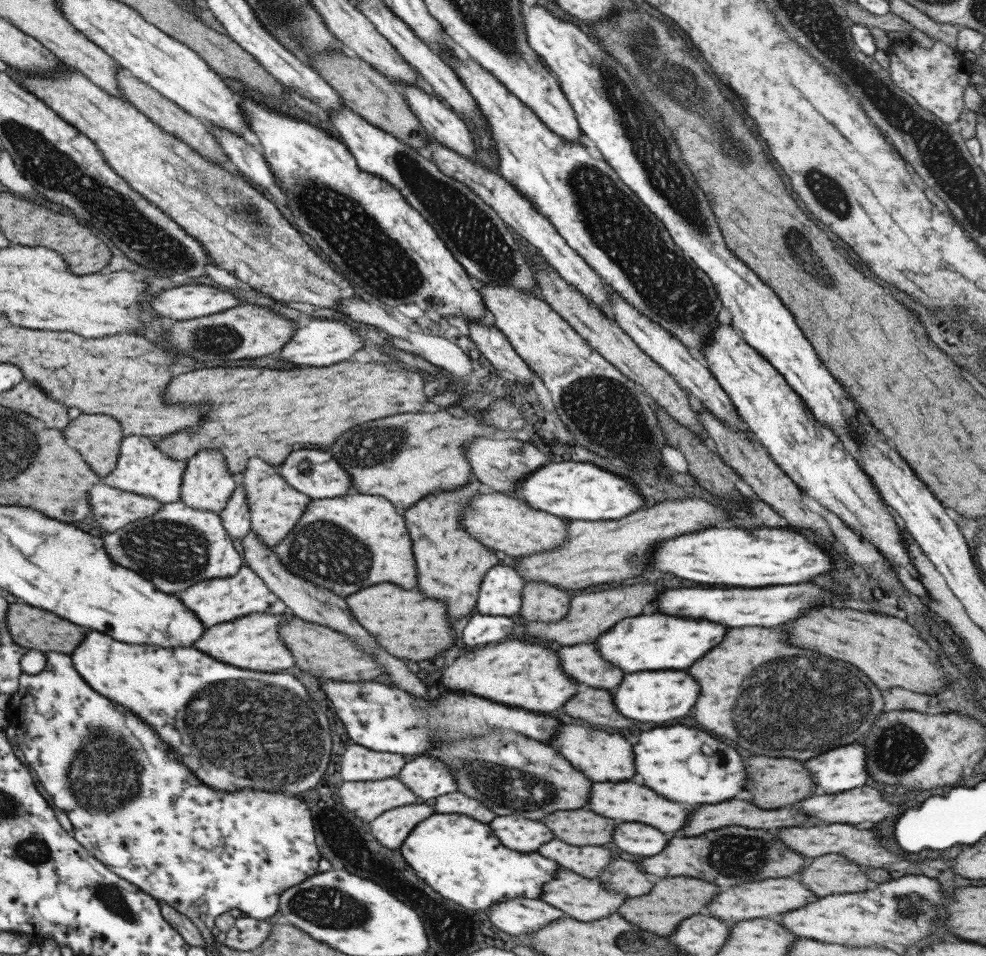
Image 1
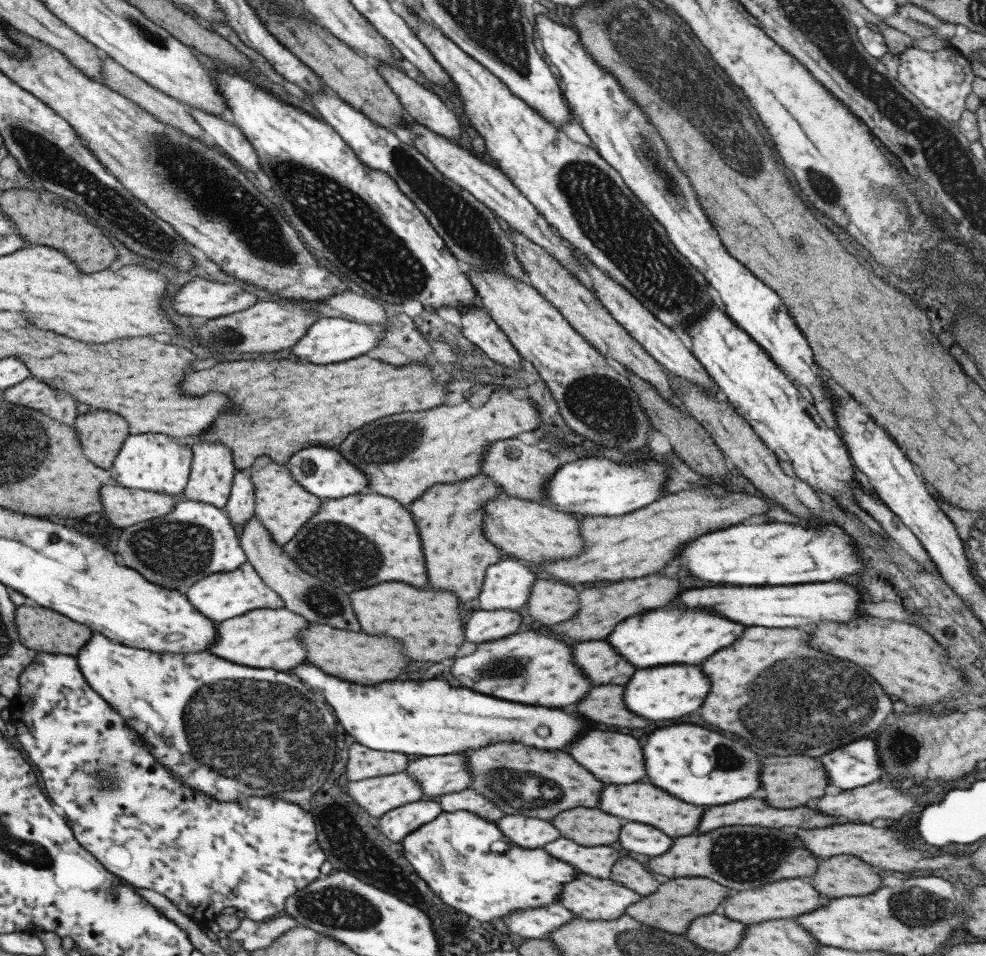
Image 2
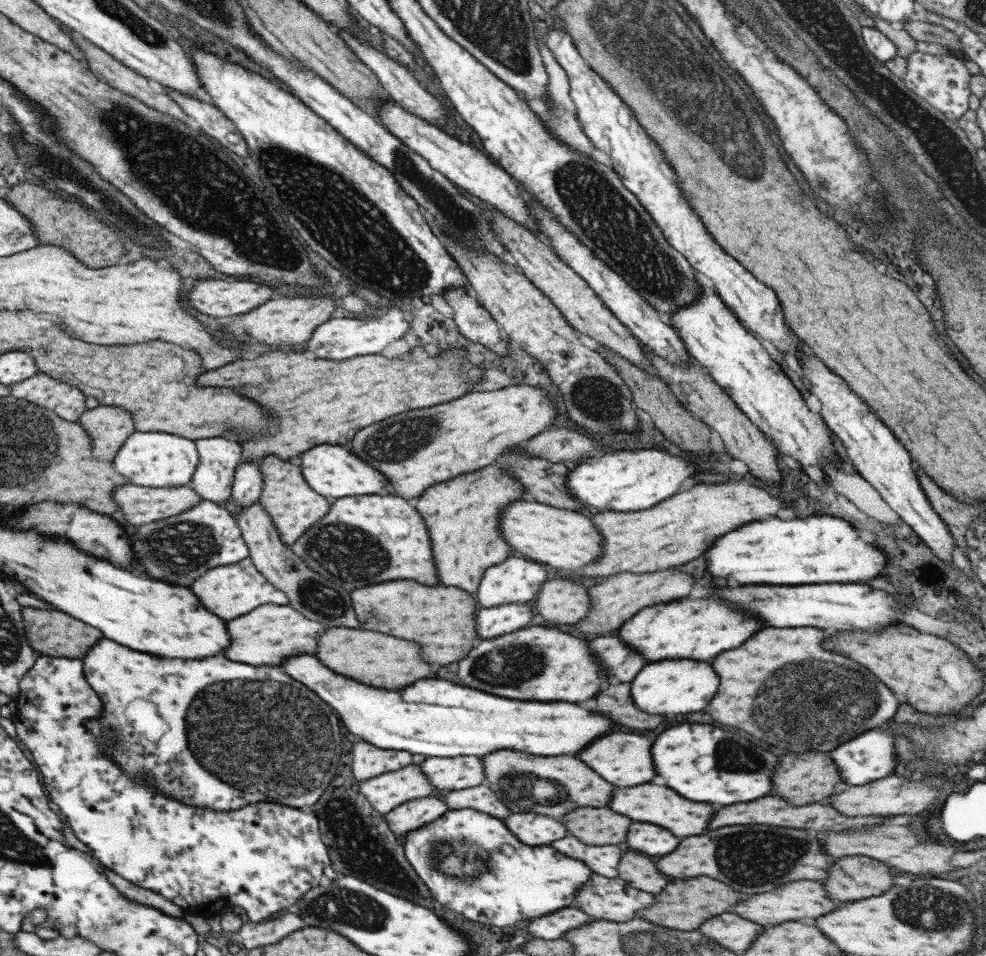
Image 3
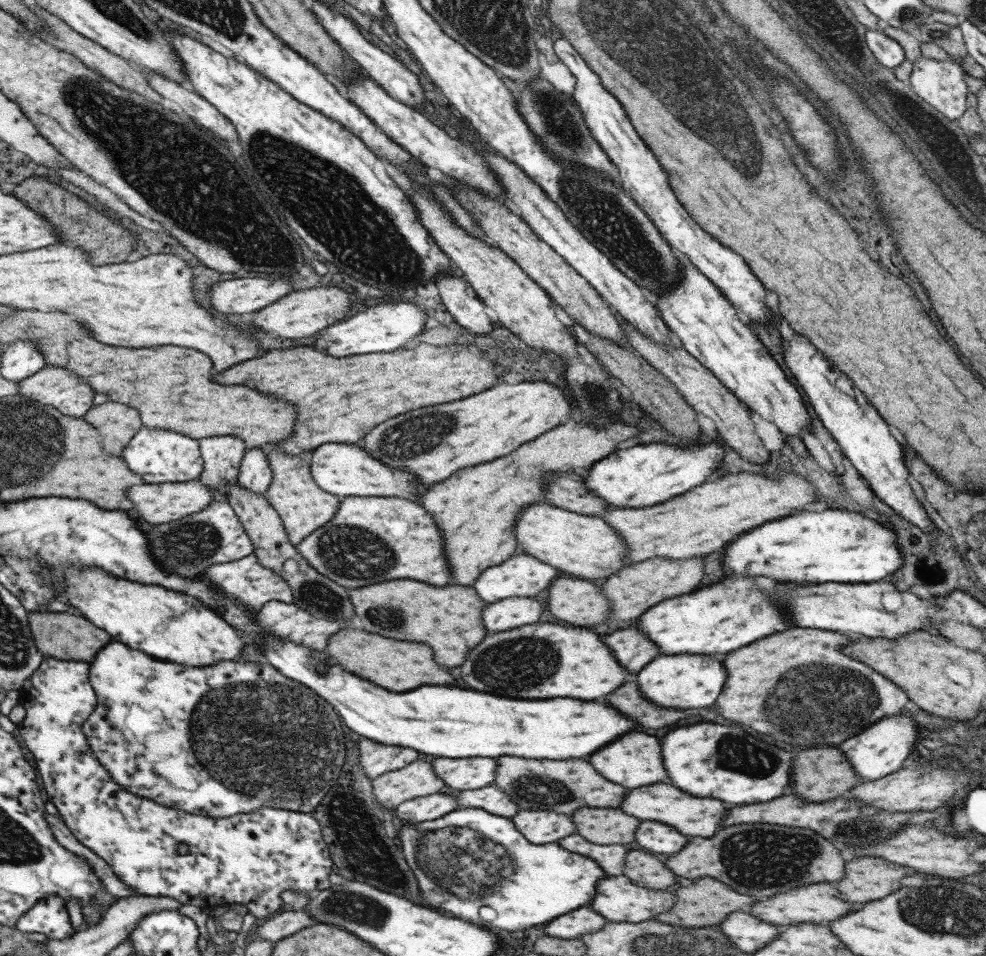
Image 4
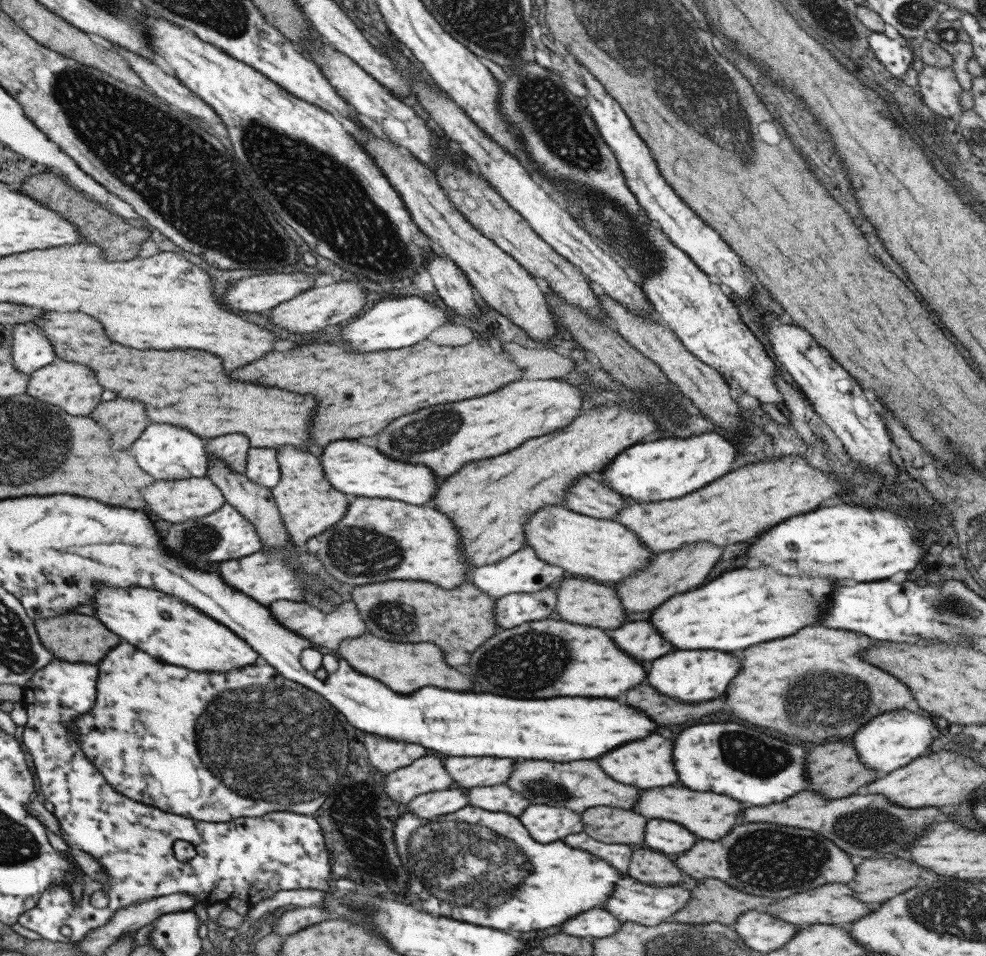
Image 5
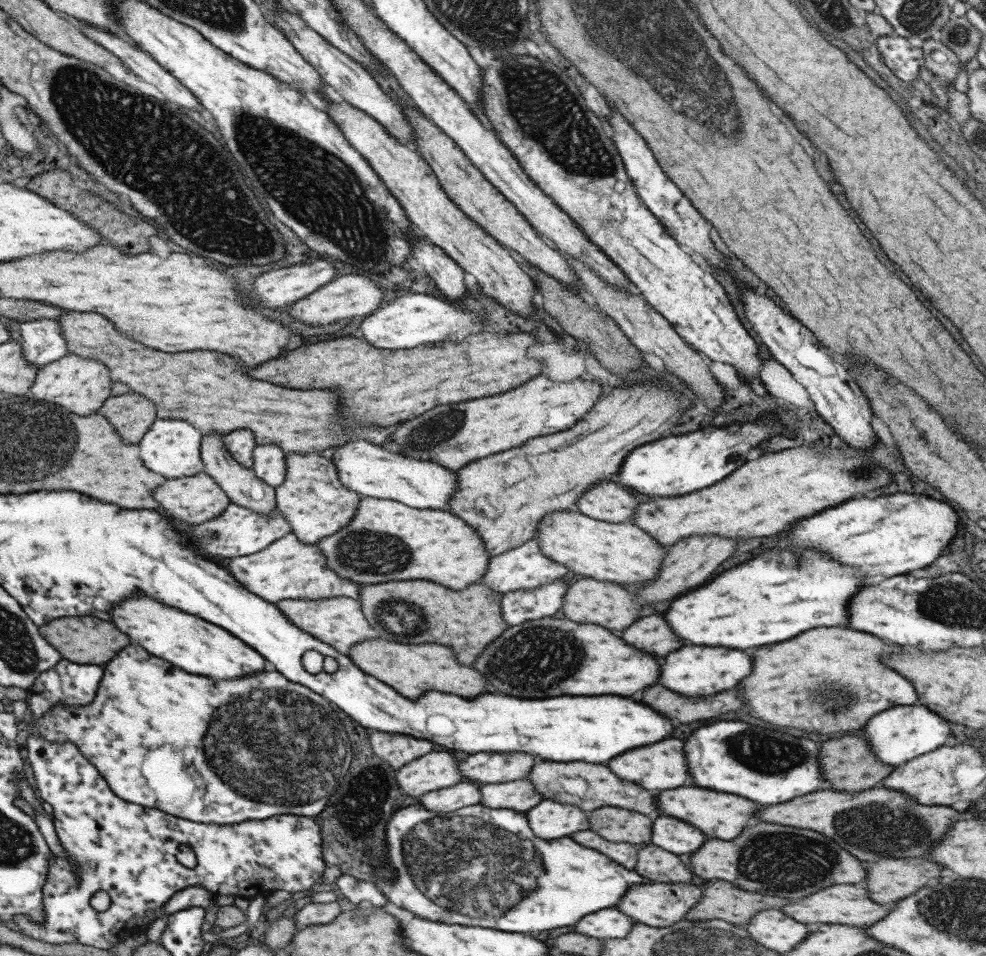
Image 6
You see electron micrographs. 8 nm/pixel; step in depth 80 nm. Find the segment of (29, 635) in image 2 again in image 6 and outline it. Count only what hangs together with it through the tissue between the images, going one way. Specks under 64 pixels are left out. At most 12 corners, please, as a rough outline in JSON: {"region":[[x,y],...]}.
{"region":[[91,615],[38,627],[59,656],[105,666],[131,644]]}

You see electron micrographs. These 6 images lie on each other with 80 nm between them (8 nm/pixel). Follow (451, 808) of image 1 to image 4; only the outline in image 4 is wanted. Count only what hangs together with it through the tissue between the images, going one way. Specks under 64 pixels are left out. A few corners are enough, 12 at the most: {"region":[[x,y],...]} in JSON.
{"region":[[496,784],[454,792],[459,809],[511,818],[518,806]]}

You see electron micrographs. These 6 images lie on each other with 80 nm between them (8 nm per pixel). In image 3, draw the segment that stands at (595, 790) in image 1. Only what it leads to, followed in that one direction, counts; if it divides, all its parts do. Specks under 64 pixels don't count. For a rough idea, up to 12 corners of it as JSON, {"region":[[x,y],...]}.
{"region":[[655,784],[617,788],[609,808],[679,838],[703,834],[713,804]]}

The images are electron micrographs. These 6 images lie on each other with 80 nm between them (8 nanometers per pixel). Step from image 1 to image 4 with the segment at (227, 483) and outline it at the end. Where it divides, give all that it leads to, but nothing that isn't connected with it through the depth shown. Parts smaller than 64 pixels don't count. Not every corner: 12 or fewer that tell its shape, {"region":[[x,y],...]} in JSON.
{"region":[[235,436],[197,440],[203,468],[197,480],[224,494],[247,450]]}

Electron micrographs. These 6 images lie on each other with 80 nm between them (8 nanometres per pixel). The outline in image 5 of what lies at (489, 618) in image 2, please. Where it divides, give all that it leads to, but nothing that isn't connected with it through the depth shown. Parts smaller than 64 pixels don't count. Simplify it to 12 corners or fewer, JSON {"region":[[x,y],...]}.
{"region":[[555,584],[494,602],[499,630],[545,619],[554,611]]}

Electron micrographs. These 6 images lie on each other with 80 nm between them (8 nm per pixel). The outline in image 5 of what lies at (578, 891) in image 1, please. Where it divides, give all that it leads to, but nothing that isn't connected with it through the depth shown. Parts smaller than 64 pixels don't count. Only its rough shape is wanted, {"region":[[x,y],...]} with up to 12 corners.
{"region":[[615,884],[600,908],[621,923],[655,926],[689,902],[679,884]]}

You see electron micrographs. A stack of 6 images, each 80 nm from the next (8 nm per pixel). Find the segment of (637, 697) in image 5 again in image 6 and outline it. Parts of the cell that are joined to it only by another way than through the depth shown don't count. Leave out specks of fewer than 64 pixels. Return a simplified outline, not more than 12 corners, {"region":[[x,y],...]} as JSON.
{"region":[[655,684],[643,704],[677,722],[693,722],[743,706],[737,690],[687,698]]}

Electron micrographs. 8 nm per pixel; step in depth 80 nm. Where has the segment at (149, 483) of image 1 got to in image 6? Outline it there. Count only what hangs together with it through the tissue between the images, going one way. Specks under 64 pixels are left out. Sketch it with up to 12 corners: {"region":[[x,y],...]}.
{"region":[[154,420],[138,442],[145,468],[167,479],[203,470],[202,435]]}

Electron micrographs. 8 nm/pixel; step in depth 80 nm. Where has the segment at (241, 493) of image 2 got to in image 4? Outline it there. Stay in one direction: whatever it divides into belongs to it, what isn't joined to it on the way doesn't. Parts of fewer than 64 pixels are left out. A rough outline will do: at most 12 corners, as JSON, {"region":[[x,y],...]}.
{"region":[[248,449],[236,483],[264,493],[272,479],[266,453]]}

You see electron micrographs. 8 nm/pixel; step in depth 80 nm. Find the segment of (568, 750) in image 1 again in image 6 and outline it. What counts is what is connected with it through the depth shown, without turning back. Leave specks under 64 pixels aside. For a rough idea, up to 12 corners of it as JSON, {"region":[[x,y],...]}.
{"region":[[683,742],[627,750],[607,762],[645,790],[683,786]]}

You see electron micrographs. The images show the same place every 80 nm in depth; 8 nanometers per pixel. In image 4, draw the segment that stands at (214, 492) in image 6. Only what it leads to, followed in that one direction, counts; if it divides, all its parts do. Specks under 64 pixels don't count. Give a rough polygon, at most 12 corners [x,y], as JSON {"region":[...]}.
{"region":[[197,479],[127,490],[135,520],[171,522],[214,500]]}

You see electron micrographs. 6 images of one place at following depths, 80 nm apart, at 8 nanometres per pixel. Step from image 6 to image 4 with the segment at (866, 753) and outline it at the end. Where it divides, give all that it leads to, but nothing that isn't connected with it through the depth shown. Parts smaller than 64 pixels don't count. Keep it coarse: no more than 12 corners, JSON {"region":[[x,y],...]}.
{"region":[[837,746],[794,753],[791,792],[820,803],[859,778]]}

